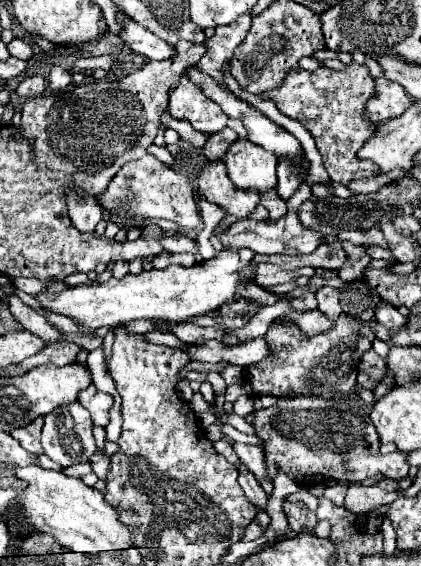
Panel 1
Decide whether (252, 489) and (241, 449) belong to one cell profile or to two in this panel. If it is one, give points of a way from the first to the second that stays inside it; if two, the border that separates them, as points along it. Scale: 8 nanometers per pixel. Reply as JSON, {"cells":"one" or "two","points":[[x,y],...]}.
{"cells":"two","points":[[242,465],[254,473],[254,476],[259,480],[260,486],[269,495]]}

